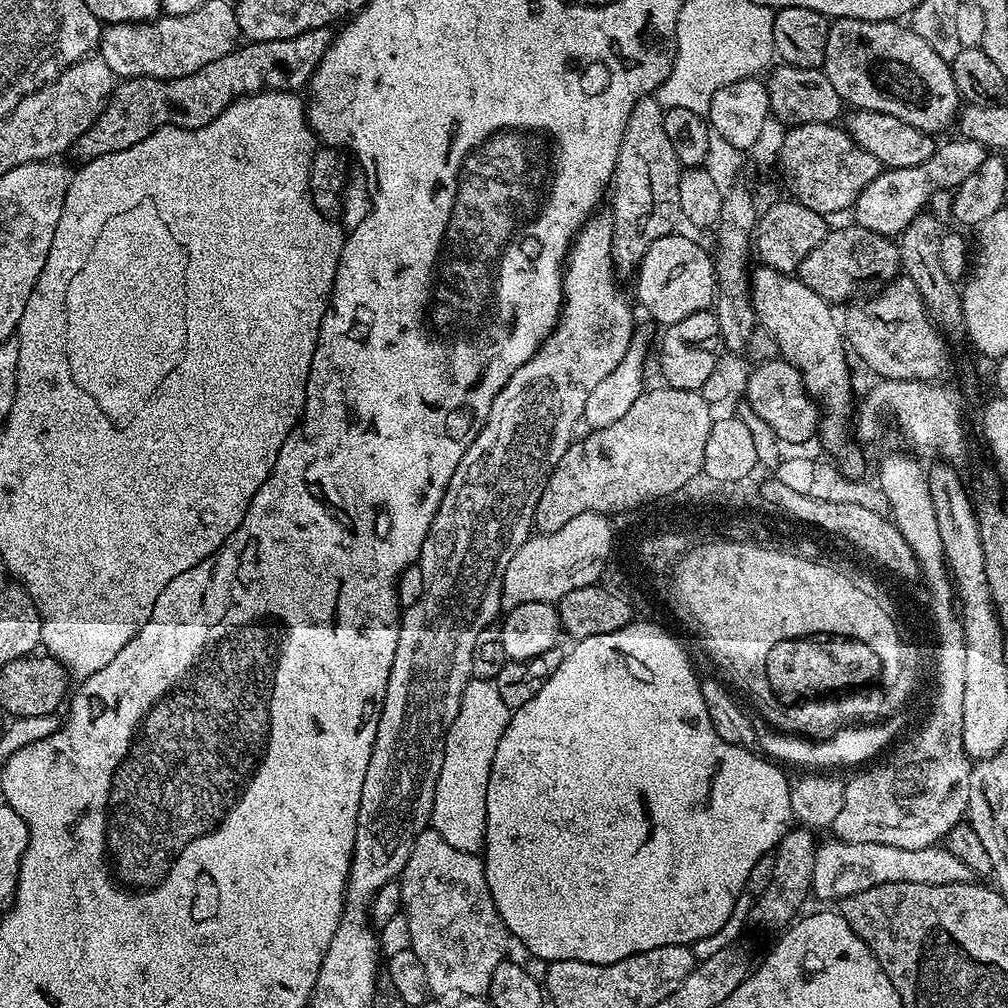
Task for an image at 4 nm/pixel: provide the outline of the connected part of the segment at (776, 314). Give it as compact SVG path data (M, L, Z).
M763 266L757 269L750 276L751 311L760 319L761 326L776 339L779 355L800 372L805 390L822 409L823 415L818 420L818 441L829 452L827 455L845 476L863 477L866 470L864 456L860 453L861 445L852 444L848 437L850 417L854 412L852 376L848 373L849 353L841 325L837 317L836 320L832 317L833 305L814 294L814 290L795 275Z

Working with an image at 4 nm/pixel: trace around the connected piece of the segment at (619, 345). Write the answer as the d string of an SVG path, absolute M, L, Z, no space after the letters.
M589 215L588 221L572 241L565 263L564 303L553 332L495 396L486 423L478 438L467 445L463 460L451 476L443 500L432 516L416 563L422 574L422 589L426 592L487 591L487 580L492 572L499 569L499 563L504 559L512 557L531 533L535 504L541 496L546 476L545 468L538 461L546 458L547 467L553 468L561 460L562 454L573 441L572 432L592 394L614 370L620 368L622 358L629 349L636 325L632 308L616 282L618 278L612 261L612 217L600 215Z

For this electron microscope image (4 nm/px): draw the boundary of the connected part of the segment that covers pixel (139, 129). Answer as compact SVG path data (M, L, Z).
M331 27L315 28L300 36L274 42L248 42L230 54L202 66L189 76L159 80L143 76L117 83L112 99L104 112L87 128L74 145L80 162L97 160L118 150L126 150L145 140L159 128L201 128L210 126L220 114L241 96L252 96L265 90L299 93L309 87L326 50L331 46L334 32Z

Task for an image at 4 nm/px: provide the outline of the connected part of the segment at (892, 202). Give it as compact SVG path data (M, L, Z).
M954 138L941 143L926 162L909 168L889 168L881 174L856 199L854 213L855 223L861 228L869 228L882 236L899 237L914 218L929 207L938 190L952 190L974 174L990 155L989 149L976 141Z

